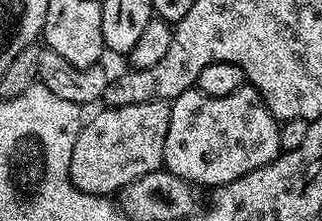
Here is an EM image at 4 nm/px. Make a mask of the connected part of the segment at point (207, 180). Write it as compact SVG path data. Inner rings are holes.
M244 86L233 90L233 94L225 94L225 98L209 98L209 94L193 87L183 92L177 99L170 101L169 134L165 134L165 154L163 155L163 168L168 172L185 178L189 183L202 186L207 190L223 187L233 182L279 156L280 121L267 109L263 96L256 88Z

